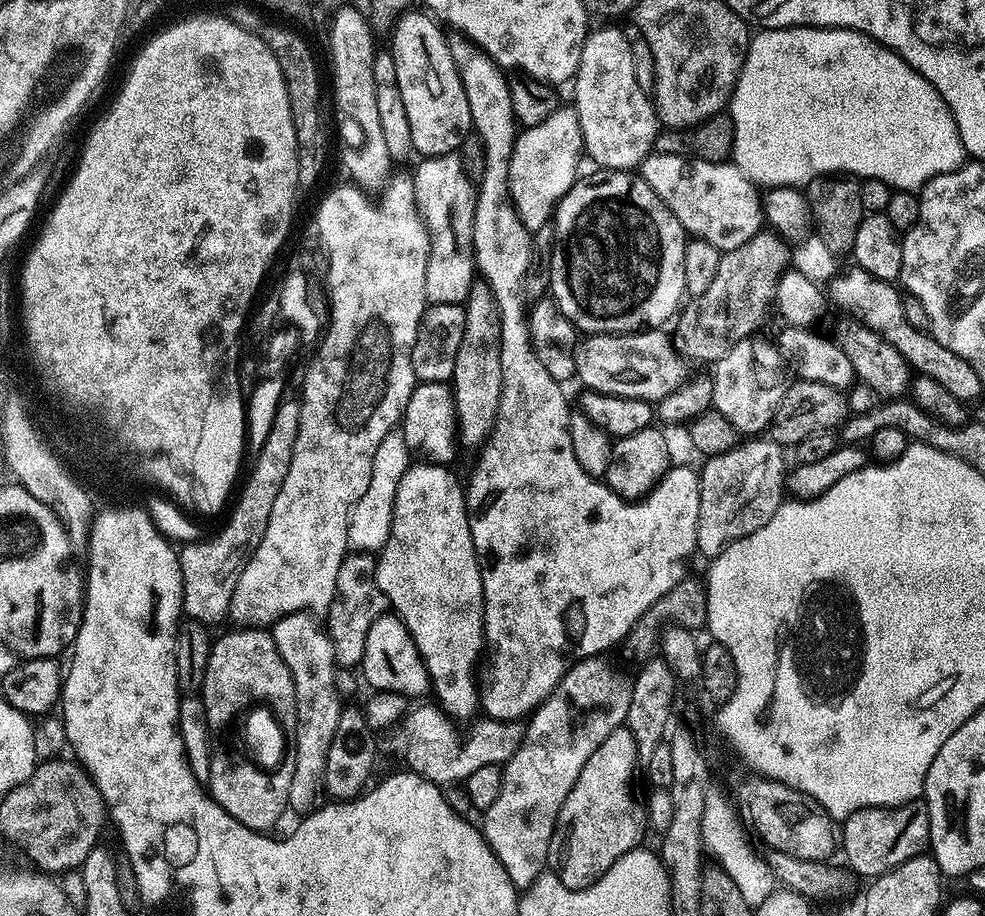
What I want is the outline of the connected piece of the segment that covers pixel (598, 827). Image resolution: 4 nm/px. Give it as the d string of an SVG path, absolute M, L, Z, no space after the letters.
M628 727L614 729L586 758L578 782L570 790L556 819L548 847L548 868L567 888L588 888L602 878L622 854L637 847L646 831L646 811L632 793L638 757L634 736Z

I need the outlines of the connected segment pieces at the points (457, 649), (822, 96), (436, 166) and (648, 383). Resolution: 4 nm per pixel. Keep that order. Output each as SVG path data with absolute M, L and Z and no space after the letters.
M416 462L402 474L394 498L389 538L378 552L376 581L382 594L386 594L391 611L400 617L410 638L414 638L414 646L418 646L418 654L428 671L431 691L440 699L437 700L439 707L449 717L464 718L478 708L478 680L472 675L486 648L484 591L474 529L468 521L466 488L451 470L443 464Z
M766 28L757 33L748 41L748 53L730 101L730 115L734 122L734 146L730 160L738 170L742 170L742 174L746 174L752 184L764 190L800 188L821 174L851 174L866 180L878 178L901 192L916 192L935 176L952 172L965 163L962 138L942 94L938 94L936 87L926 82L926 78L910 67L899 53L885 44L879 44L875 36L855 32L851 28Z
M459 155L429 156L419 161L416 173L410 179L414 186L416 209L420 211L420 220L428 231L430 252L426 262L426 298L428 304L463 304L472 289L472 281L478 269L472 250L472 231L474 230L474 210L476 209L476 193L473 181L464 173Z
M637 330L635 332L598 332L588 334L576 345L574 354L576 367L575 379L584 383L583 387L590 392L601 392L611 396L638 398L649 402L659 402L666 394L674 394L689 379L689 361L676 352L673 337L664 330Z

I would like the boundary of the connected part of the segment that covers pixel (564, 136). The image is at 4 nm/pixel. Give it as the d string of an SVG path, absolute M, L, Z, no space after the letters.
M572 106L556 108L554 114L546 118L546 122L524 128L517 135L508 175L508 189L511 203L529 232L534 234L539 228L549 227L560 199L578 179L581 171L580 156L582 160L584 155L582 126Z

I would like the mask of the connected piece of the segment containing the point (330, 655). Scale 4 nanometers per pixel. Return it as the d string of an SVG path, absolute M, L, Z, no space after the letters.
M295 612L283 616L270 631L278 646L278 654L290 666L294 678L296 695L296 757L292 763L292 775L287 777L290 786L288 807L307 814L316 811L325 795L324 775L326 774L327 755L334 732L338 727L338 718L342 707L341 689L334 682L335 670L338 667L334 659L334 650L327 631L311 612Z

